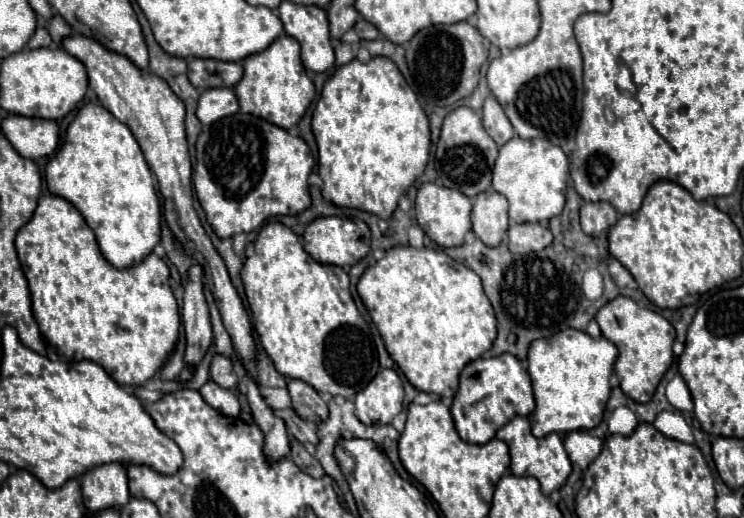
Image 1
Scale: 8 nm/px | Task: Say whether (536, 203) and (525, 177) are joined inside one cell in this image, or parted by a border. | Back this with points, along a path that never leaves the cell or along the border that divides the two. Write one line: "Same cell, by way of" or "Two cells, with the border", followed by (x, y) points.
Same cell, by way of (530, 191)

